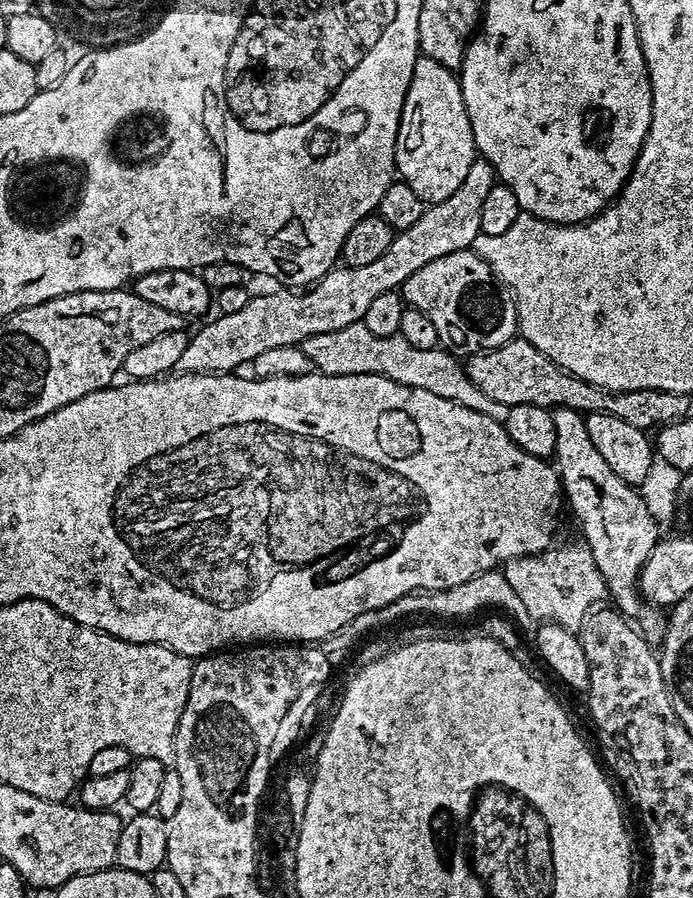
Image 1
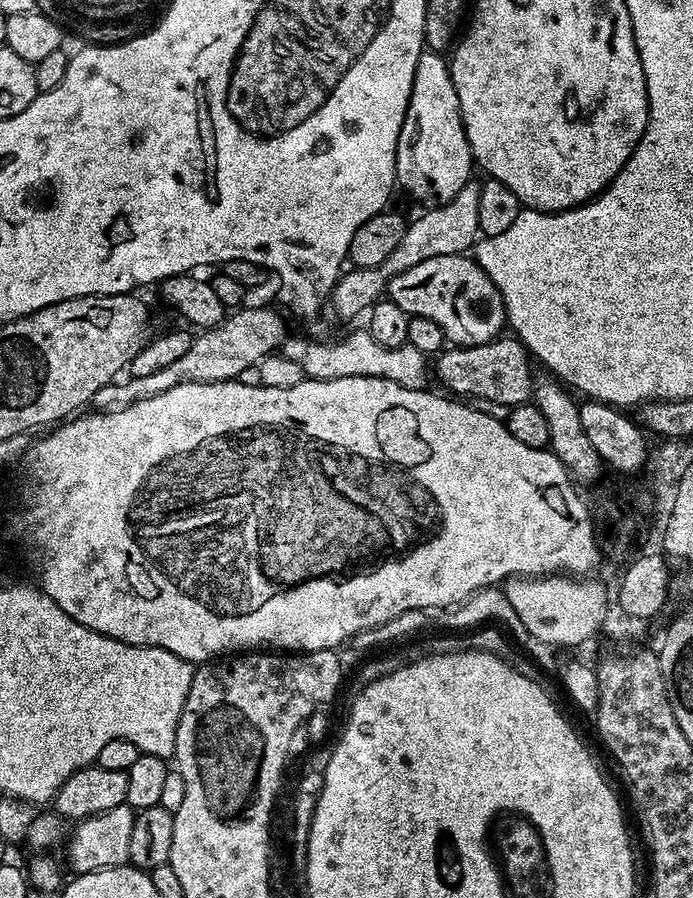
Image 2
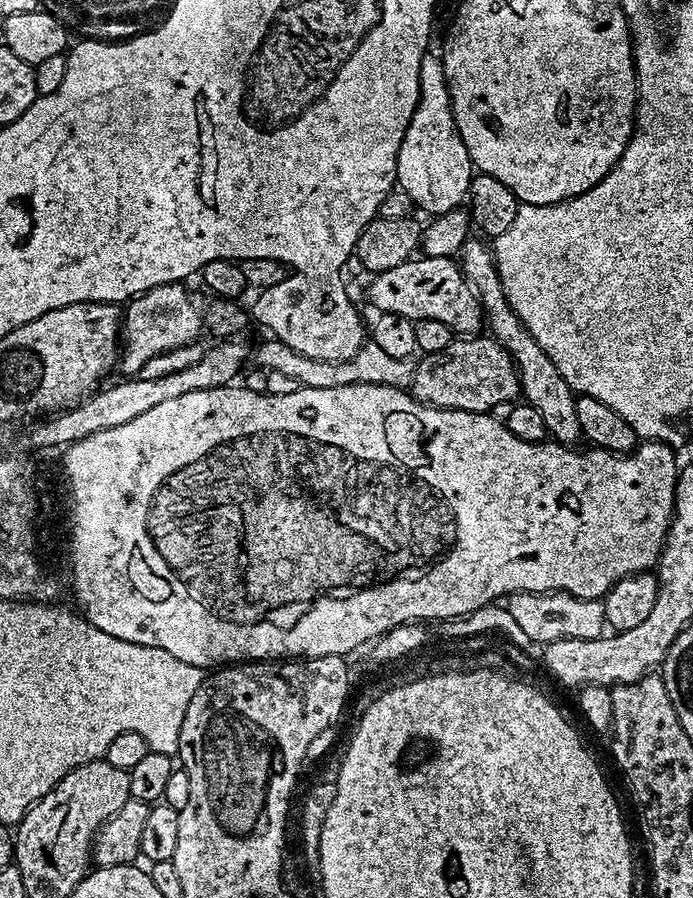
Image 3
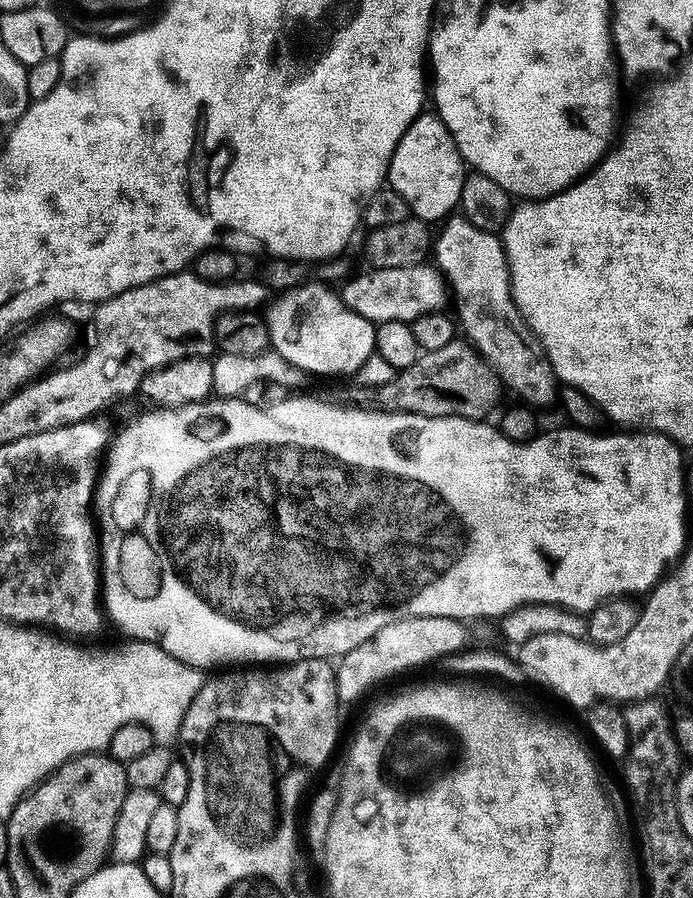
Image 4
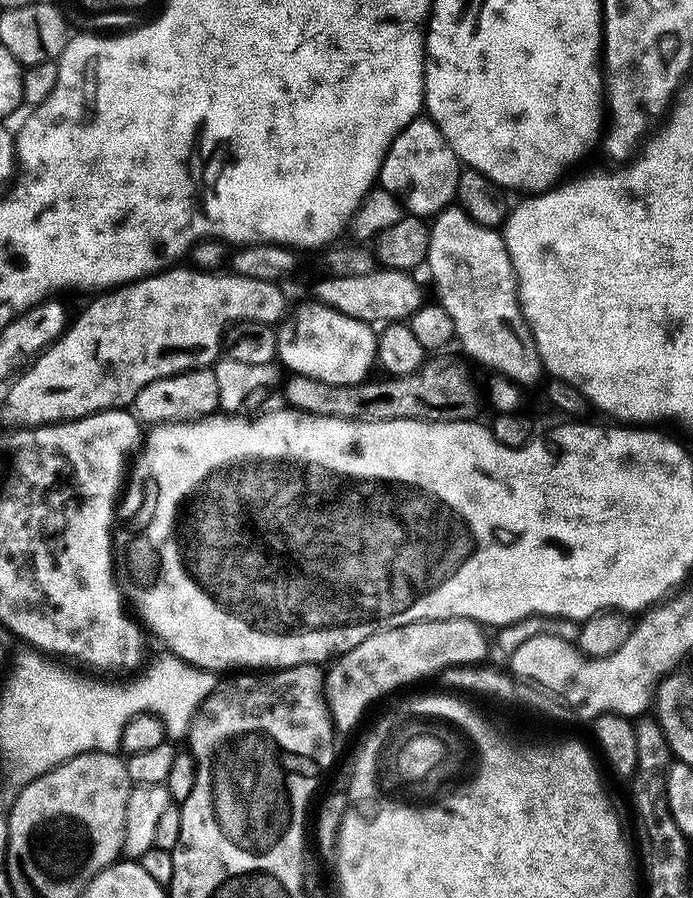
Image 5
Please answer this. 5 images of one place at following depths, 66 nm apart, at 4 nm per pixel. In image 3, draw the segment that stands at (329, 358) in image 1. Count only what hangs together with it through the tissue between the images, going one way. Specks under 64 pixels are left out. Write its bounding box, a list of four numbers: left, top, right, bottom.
[254,338,414,396]

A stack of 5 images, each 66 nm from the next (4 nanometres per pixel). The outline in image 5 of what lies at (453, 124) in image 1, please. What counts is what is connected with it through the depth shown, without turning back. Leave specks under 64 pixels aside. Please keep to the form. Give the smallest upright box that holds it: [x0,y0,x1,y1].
[379,118,462,218]

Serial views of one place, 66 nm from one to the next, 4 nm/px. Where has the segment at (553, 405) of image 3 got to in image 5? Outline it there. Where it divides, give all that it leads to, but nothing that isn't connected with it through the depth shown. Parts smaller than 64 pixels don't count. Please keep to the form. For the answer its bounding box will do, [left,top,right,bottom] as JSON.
[426,206,544,390]

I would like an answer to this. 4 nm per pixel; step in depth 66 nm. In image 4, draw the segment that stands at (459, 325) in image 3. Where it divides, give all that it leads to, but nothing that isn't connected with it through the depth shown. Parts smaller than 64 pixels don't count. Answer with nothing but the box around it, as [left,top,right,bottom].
[340,263,450,323]

